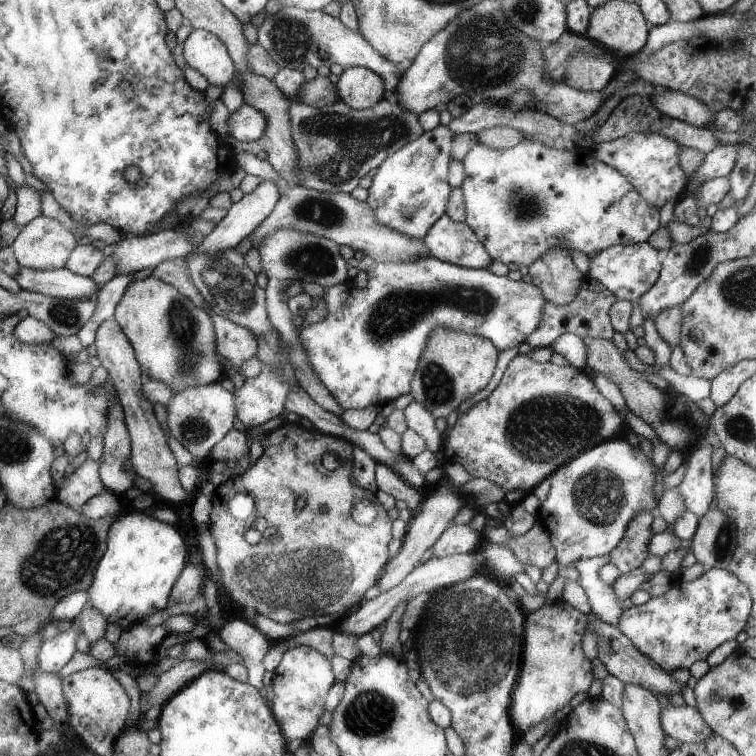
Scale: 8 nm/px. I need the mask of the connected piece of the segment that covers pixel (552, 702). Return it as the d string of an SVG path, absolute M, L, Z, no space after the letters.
M563 600L545 604L530 612L526 618L526 662L522 662L522 678L518 678L518 690L514 690L514 706L510 706L510 718L514 718L514 728L519 730L521 737L532 726L556 714L564 708L579 692L588 692L594 684L592 662L586 658L580 642L586 634L588 617L574 606L569 606Z

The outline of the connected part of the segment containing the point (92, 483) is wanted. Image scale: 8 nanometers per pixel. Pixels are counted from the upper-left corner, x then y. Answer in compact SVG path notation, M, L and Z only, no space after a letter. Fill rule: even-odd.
M88 458L71 475L62 479L58 499L70 507L82 506L106 490L100 476L100 462Z

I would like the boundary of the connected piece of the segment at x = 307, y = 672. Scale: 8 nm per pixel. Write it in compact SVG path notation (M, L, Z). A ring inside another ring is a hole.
M301 645L283 654L271 682L272 690L274 690L271 705L282 734L286 734L288 740L302 739L308 742L314 735L320 716L326 710L324 704L328 690L336 682L330 661L315 649Z

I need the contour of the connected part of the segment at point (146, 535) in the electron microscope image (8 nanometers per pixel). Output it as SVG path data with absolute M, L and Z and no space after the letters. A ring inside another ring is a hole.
M126 508L119 514L113 526L110 526L106 544L105 554L93 574L93 584L86 590L89 593L88 605L94 606L102 616L105 616L107 624L114 622L126 631L142 623L150 614L160 612L162 608L169 606L170 594L182 570L185 570L190 551L174 525L152 518L149 512Z

